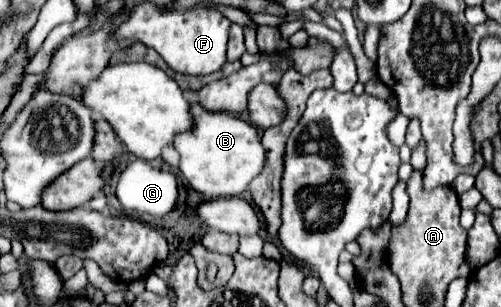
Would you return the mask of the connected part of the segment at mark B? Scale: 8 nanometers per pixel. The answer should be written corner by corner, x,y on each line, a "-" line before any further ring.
201,104
191,106
191,116
195,120
193,128
179,132
179,138
173,140
173,146
181,156
181,174
189,186
207,200
239,196
263,168
265,148
261,146
257,128
227,112
207,112

